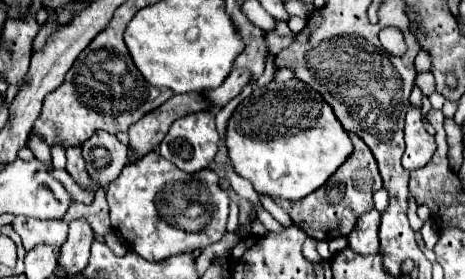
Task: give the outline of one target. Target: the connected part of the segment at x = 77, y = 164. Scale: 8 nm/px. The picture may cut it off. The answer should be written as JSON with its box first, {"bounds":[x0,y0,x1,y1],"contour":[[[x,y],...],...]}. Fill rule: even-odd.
{"bounds":[67,146,99,190],"contour":[[[73,146],[67,150],[67,172],[83,186],[83,188],[93,188],[99,190],[99,186],[95,186],[95,182],[91,182],[91,178],[87,178],[87,170],[85,170],[85,162],[81,156],[81,148]]]}

